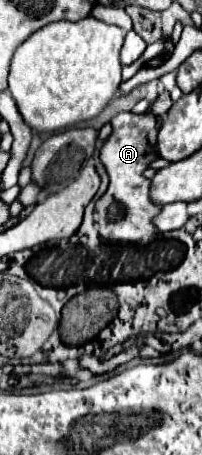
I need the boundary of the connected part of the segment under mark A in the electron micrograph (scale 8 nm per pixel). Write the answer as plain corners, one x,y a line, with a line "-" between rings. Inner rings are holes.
118,113
110,121
112,135
106,139
106,143
100,149
100,161
104,163
110,185
106,193
96,201
96,213
98,213
98,233
104,239
112,241
128,241
128,243
138,243
138,241
150,241
154,237
154,225
152,217
160,213
160,205
154,205
150,201
150,179
146,179
142,173
148,169
150,161
158,159
158,147
156,147
156,137
158,137
158,123
154,121
152,115
142,113
-
110,205
120,205
122,207
122,217
116,221
108,219
108,209

